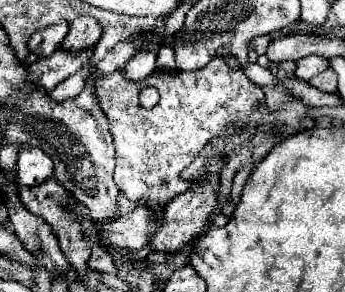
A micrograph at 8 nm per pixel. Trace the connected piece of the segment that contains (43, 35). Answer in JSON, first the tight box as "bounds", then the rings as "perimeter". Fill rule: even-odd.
{"bounds":[27,21,69,57],"perimeter":[[[63,21],[59,25],[53,25],[53,27],[45,27],[45,29],[35,31],[33,37],[27,41],[29,53],[37,53],[39,57],[51,57],[53,51],[63,41],[63,37],[67,35],[67,29],[69,29],[69,25]]]}

